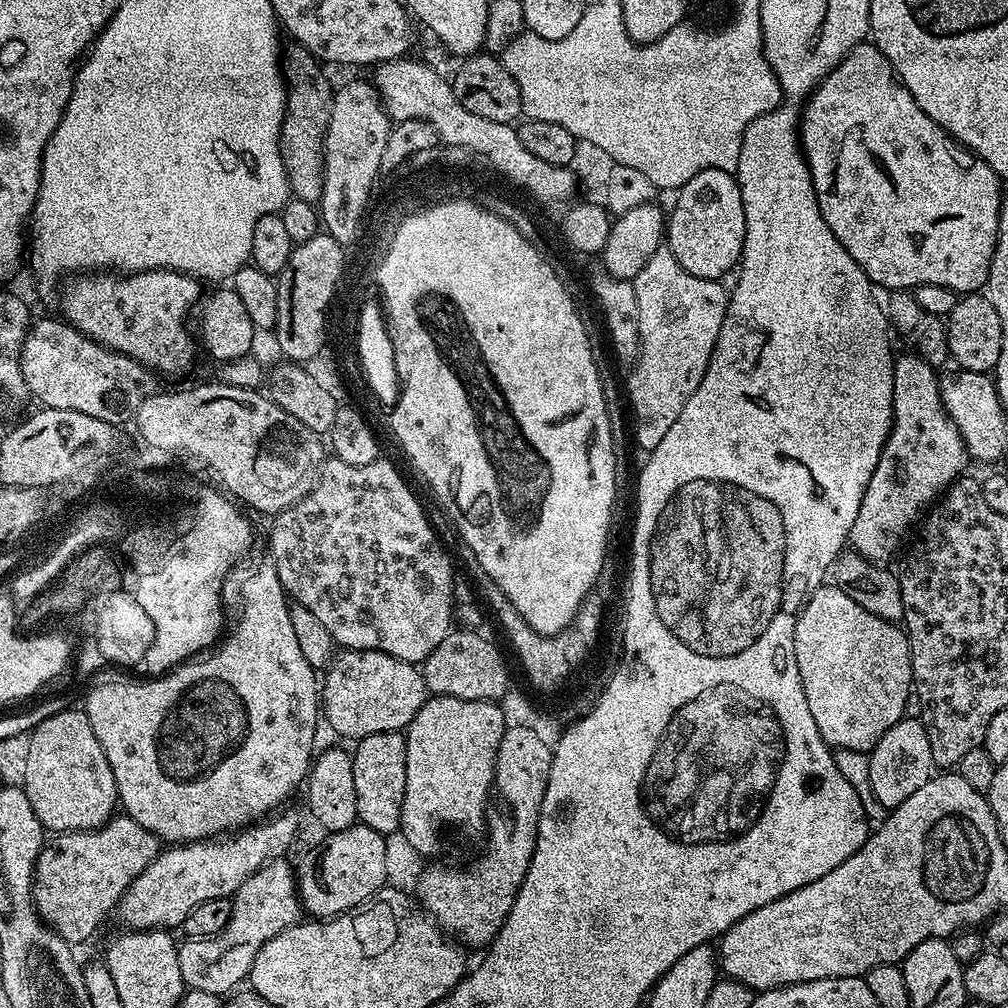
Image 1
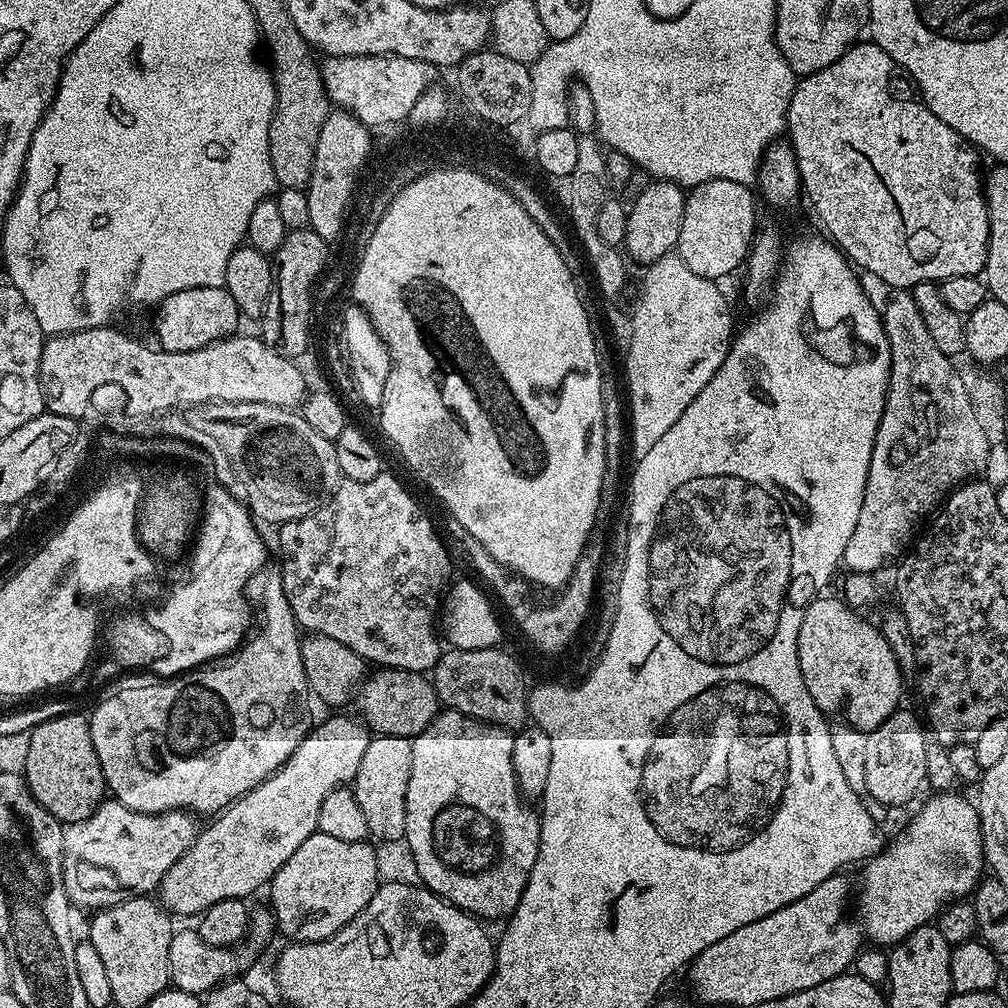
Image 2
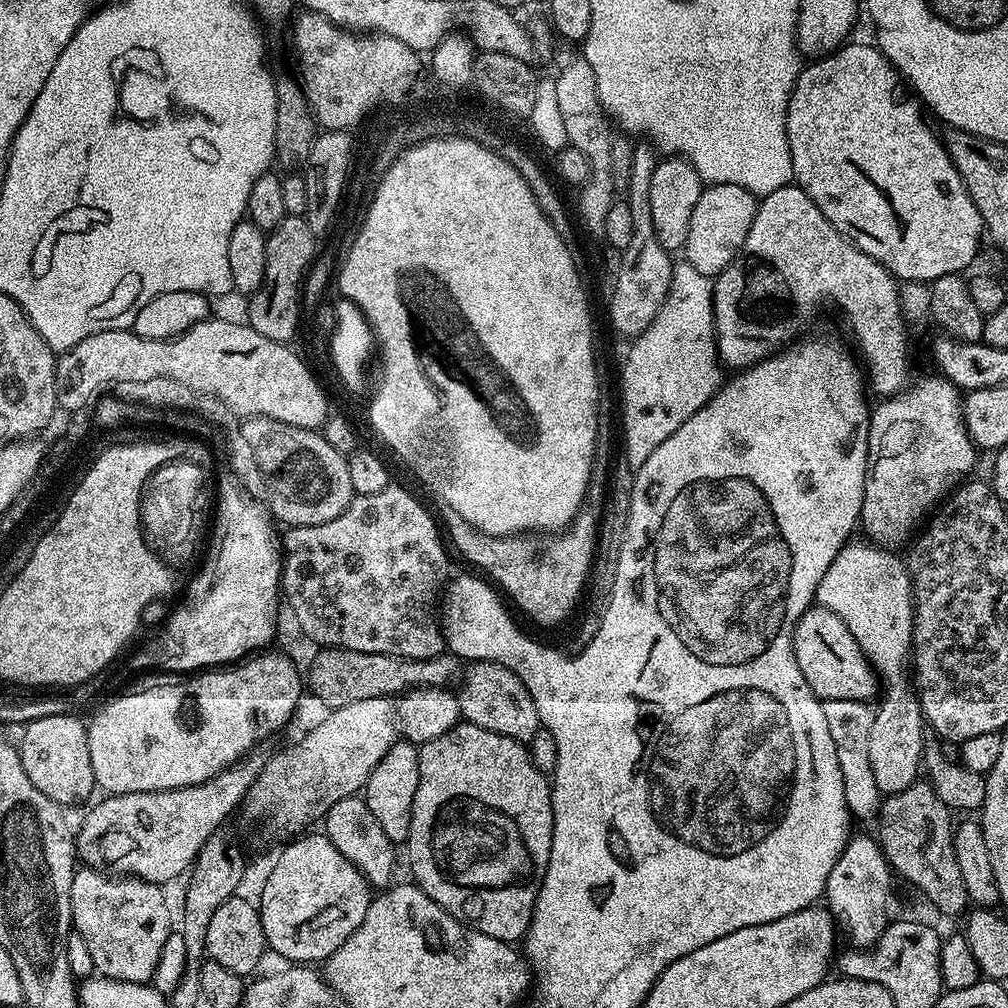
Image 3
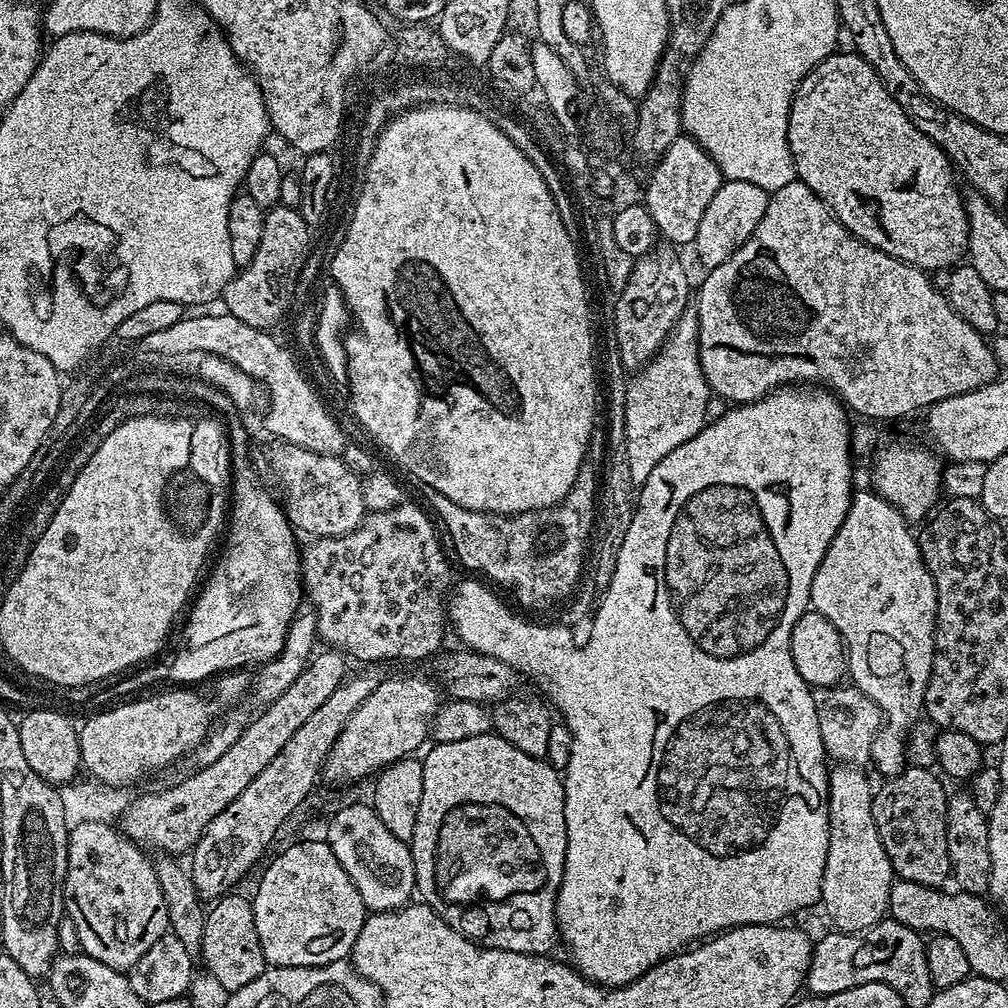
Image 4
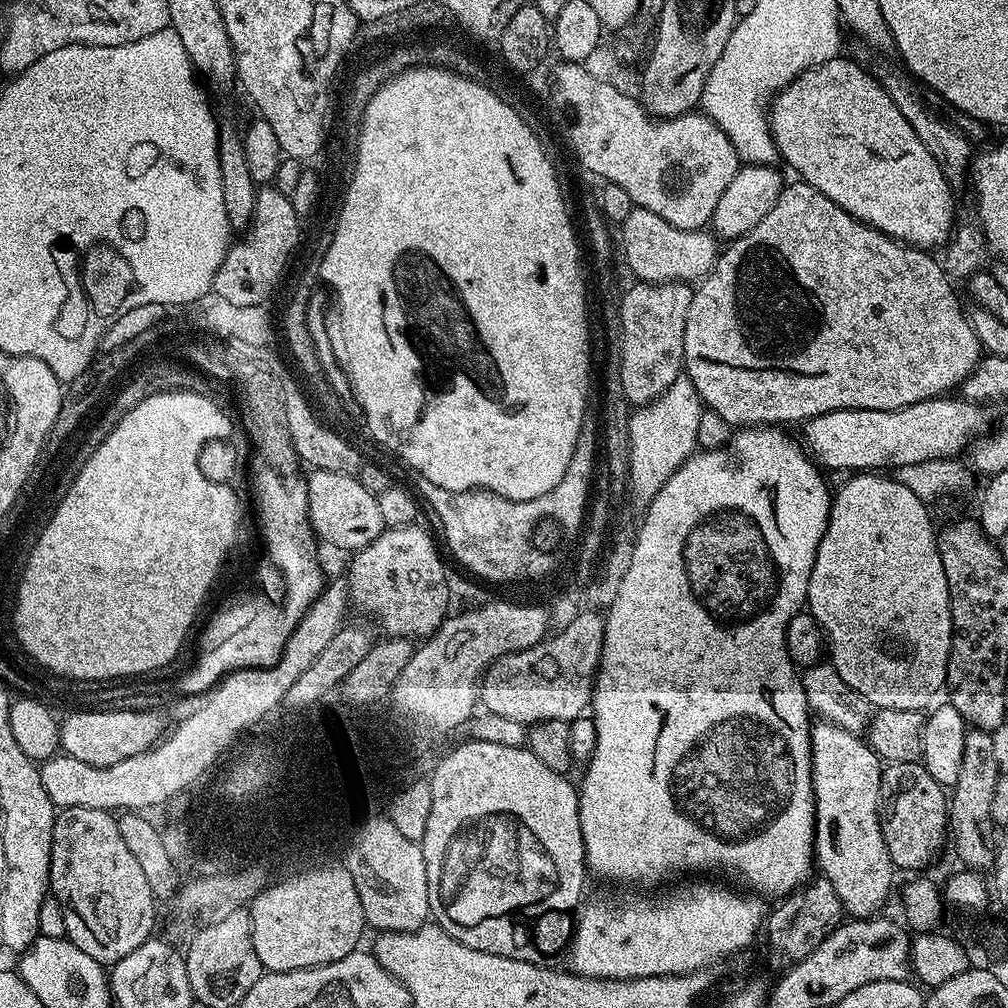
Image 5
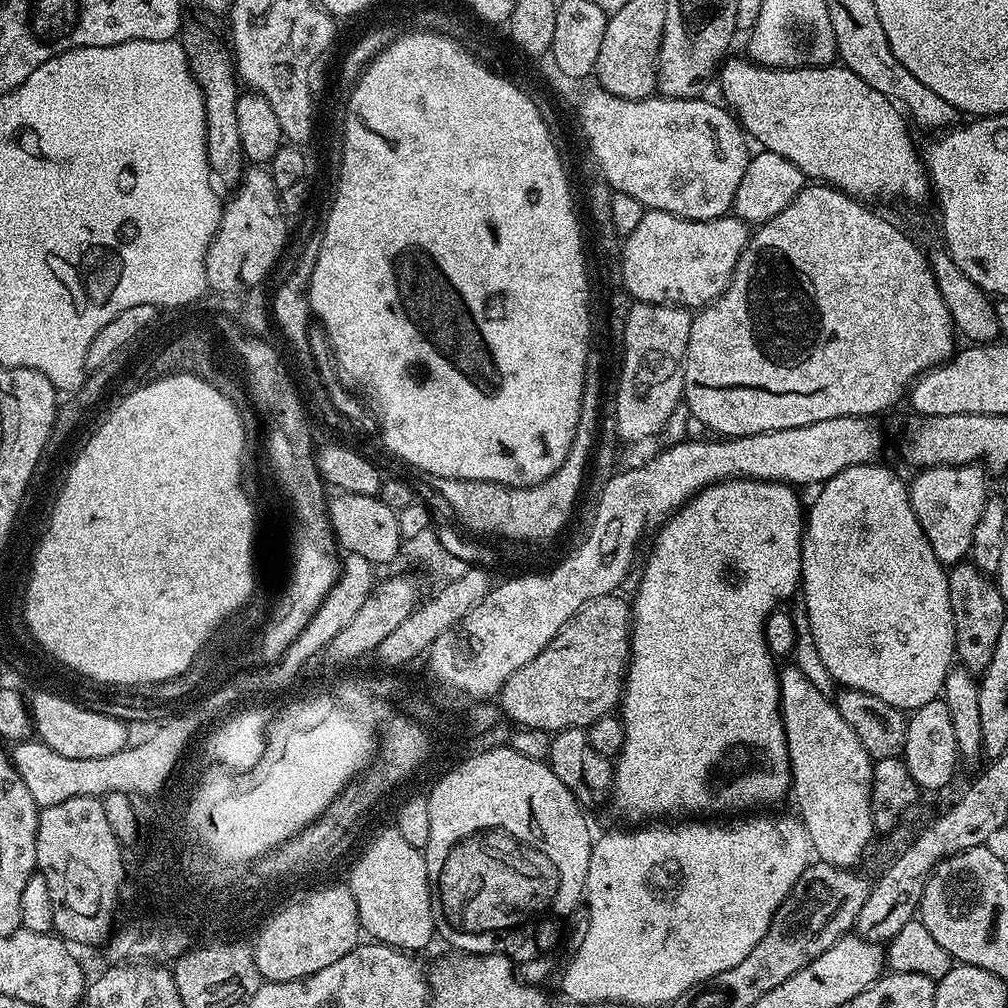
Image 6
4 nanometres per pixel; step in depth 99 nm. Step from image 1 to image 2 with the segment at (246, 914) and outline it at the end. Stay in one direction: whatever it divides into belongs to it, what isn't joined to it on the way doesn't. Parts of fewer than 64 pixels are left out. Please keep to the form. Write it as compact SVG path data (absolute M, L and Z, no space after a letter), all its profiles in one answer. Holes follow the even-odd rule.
M267 907L251 913L250 927L246 939L235 948L219 948L210 946L201 938L199 931L173 931L170 942L170 981L171 987L186 990L190 994L200 996L233 979L243 977L244 971L256 960L256 955L268 944L268 939L274 936L274 917Z

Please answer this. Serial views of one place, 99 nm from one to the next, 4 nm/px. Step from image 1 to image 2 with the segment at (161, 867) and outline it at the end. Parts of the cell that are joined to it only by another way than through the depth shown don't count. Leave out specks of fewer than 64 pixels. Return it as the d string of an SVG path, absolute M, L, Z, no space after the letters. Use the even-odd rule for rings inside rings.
M332 716L329 720L324 720L320 725L313 727L308 735L302 738L302 742L298 742L298 750L294 750L294 754L290 754L290 758L277 770L274 774L270 774L270 778L266 778L254 790L250 790L245 796L238 797L233 804L229 804L223 812L215 817L216 820L209 828L201 827L196 833L196 841L190 846L190 850L186 850L186 854L182 854L182 858L178 858L178 862L174 862L174 866L170 866L170 870L166 870L166 874L162 878L158 889L159 903L163 904L169 913L180 916L199 917L210 906L214 906L214 902L222 902L223 900L244 900L248 898L251 892L256 892L260 887L267 885L271 881L272 875L277 872L286 862L290 862L290 858L294 855L294 850L298 850L298 846L302 846L302 842L306 842L306 838L310 838L318 830L318 814L322 810L322 802L326 798L326 794L333 792L335 788L342 788L351 785L358 774L358 762L362 762L362 754L366 754L366 746L370 739L370 732L367 727L359 719L351 720L348 716Z

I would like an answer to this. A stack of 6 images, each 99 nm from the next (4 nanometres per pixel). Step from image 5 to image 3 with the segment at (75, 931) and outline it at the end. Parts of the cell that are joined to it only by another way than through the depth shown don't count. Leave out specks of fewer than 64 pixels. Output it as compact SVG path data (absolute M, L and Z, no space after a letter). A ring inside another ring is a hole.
M92 866L81 867L72 875L72 923L75 931L80 932L86 940L86 947L93 958L93 966L99 975L139 984L151 981L158 966L158 954L162 954L166 938L174 931L172 912L168 909L168 900L164 897L164 892L165 889L161 885L140 880L137 876L109 874Z

